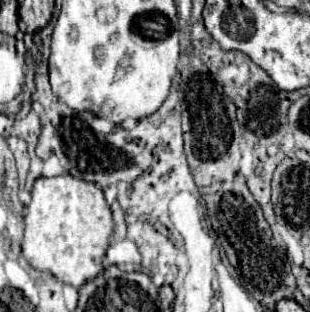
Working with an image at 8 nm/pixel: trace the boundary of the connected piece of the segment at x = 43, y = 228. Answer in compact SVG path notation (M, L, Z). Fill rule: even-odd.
M40 177L32 187L32 201L26 207L26 231L22 253L38 271L50 271L60 281L80 287L104 269L104 255L112 235L112 211L102 191L78 177Z

